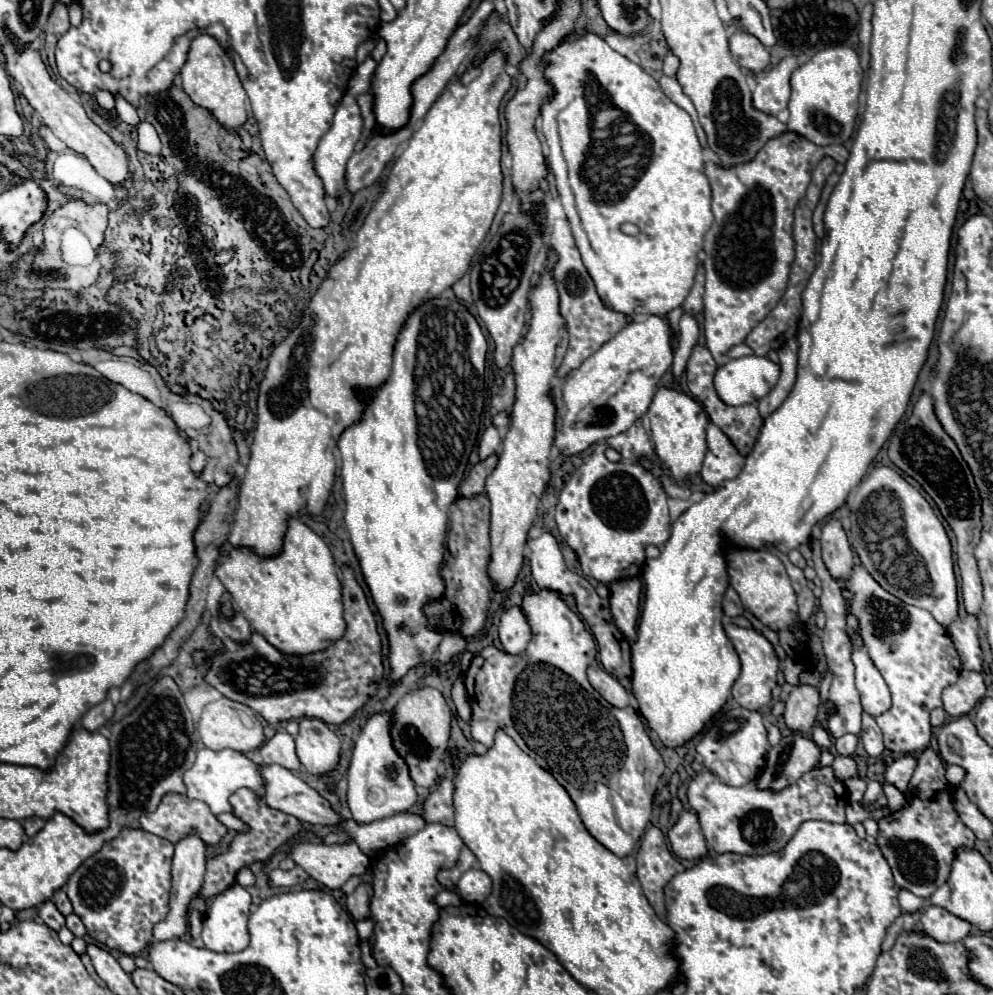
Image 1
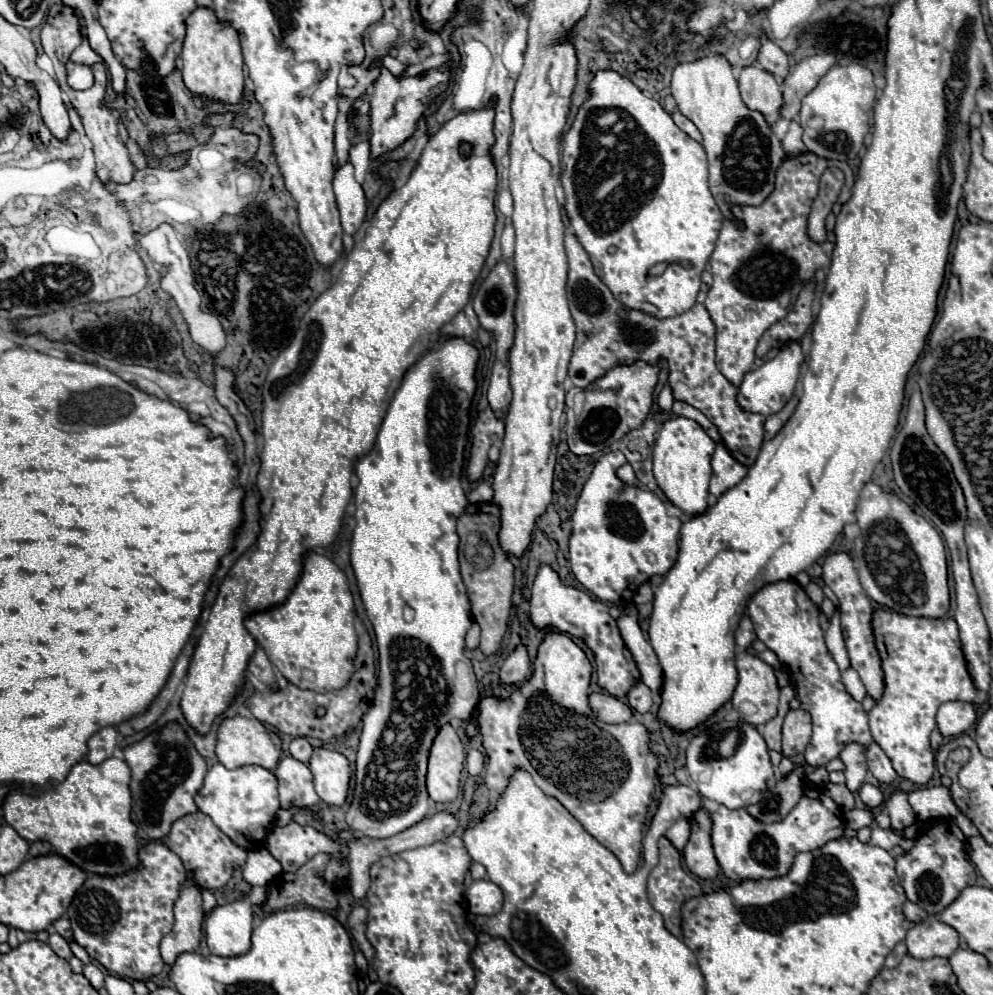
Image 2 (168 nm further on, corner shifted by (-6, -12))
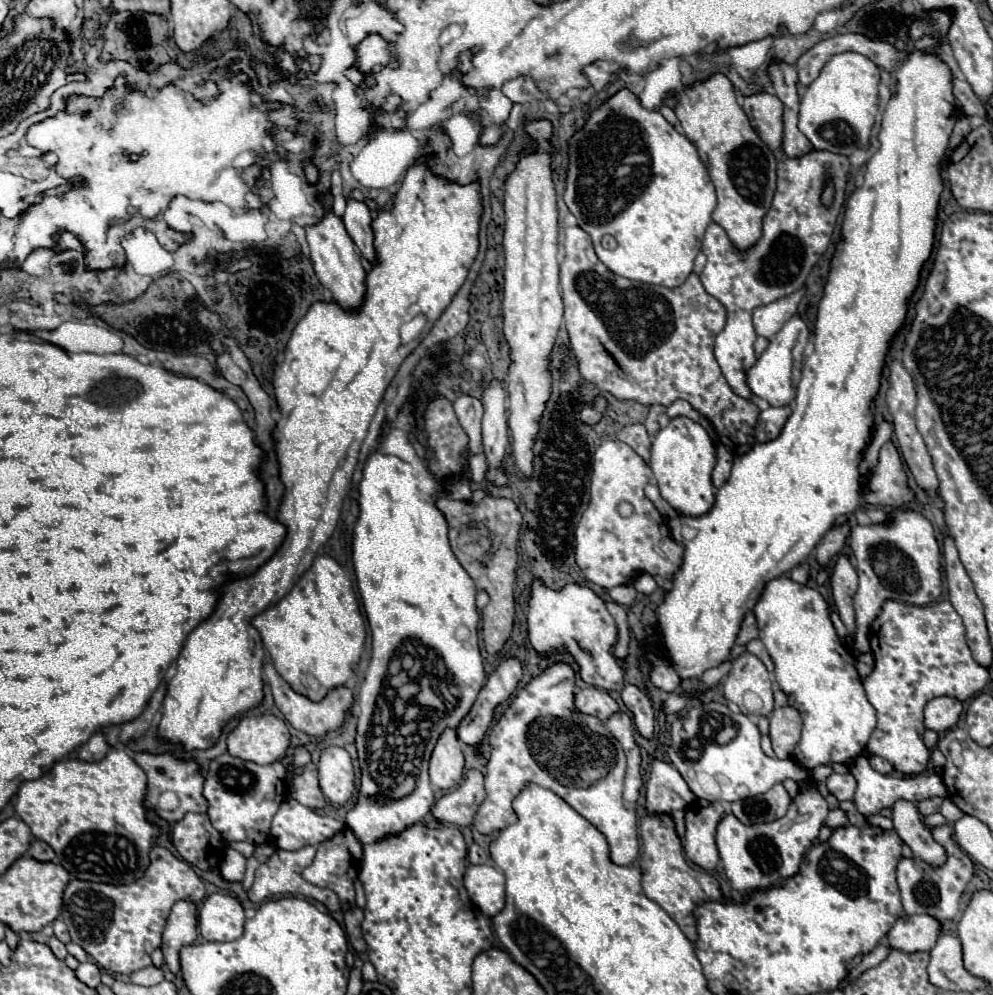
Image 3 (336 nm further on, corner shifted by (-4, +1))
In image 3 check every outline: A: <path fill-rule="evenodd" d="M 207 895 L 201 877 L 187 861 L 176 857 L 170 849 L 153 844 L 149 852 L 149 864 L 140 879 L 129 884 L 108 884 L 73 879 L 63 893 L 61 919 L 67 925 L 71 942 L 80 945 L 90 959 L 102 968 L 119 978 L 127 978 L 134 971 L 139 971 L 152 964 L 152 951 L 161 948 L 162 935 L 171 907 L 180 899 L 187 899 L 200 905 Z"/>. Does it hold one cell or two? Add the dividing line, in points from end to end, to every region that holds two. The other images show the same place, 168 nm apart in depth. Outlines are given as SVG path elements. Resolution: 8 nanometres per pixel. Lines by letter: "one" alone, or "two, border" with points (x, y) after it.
A: one

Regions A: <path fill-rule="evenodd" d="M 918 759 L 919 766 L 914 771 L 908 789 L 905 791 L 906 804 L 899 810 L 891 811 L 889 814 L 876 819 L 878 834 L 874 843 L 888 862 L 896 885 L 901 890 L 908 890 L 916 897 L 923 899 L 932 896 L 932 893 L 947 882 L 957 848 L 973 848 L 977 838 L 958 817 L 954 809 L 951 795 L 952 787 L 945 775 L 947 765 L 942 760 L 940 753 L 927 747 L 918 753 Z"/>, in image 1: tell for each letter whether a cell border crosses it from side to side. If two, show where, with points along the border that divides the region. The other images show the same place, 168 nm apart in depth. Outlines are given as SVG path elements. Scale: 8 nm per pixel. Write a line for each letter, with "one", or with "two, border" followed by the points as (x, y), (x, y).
A: one

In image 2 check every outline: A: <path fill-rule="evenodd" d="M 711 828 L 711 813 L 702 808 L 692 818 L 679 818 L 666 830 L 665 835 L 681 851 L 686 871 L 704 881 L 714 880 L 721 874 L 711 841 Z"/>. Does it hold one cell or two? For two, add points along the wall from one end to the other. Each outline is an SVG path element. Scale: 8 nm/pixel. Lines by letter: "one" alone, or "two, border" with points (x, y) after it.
A: two, border (689, 819), (690, 830), (688, 838), (681, 850)

